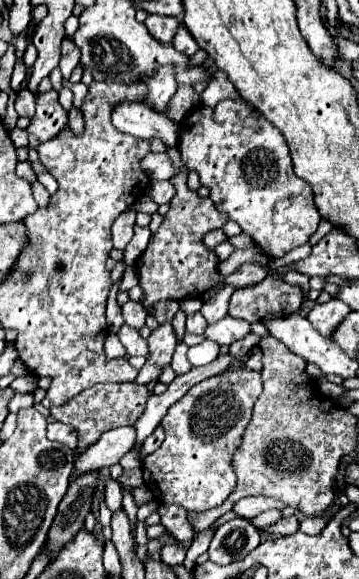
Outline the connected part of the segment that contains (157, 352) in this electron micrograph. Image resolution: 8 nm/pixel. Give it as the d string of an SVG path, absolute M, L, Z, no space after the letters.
M163 324L157 330L153 330L151 336L147 338L147 346L149 346L147 362L139 370L139 376L135 378L135 384L139 386L147 386L149 382L159 380L163 368L171 364L171 356L177 346L171 324Z

